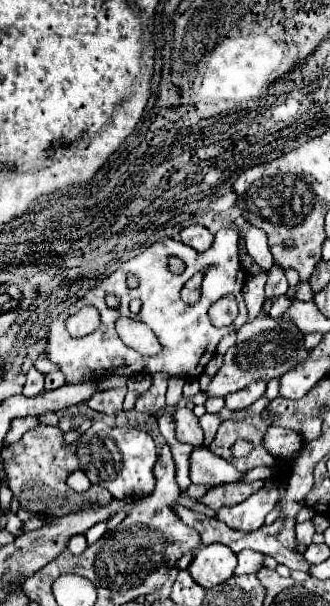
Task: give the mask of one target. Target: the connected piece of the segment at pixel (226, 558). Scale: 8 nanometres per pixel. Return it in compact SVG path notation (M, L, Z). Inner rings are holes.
M213 543L201 547L189 565L189 573L203 589L213 589L215 585L227 581L237 567L237 557L225 545Z

